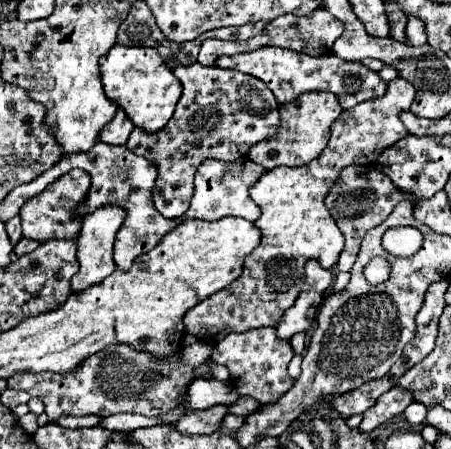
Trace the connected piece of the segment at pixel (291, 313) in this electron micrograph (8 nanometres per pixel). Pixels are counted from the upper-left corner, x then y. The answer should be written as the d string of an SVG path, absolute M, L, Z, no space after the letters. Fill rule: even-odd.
M309 260L308 265L304 265L304 275L306 279L296 303L276 325L276 335L286 341L290 341L296 333L306 333L314 325L316 311L334 281L331 271L322 269L316 260Z

